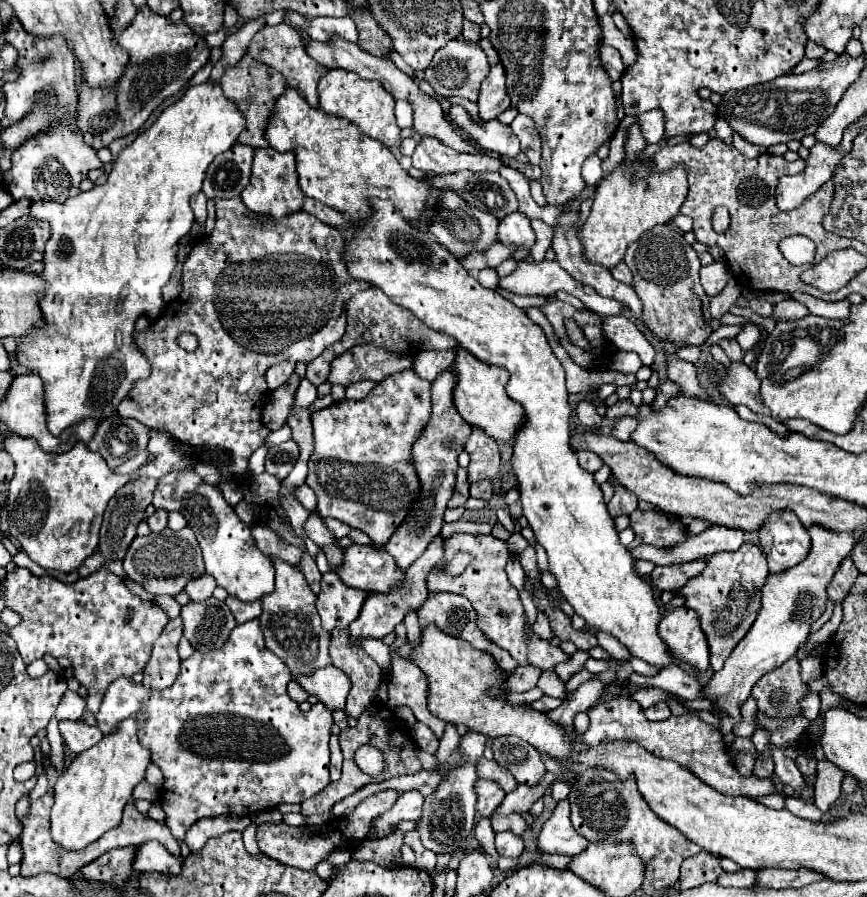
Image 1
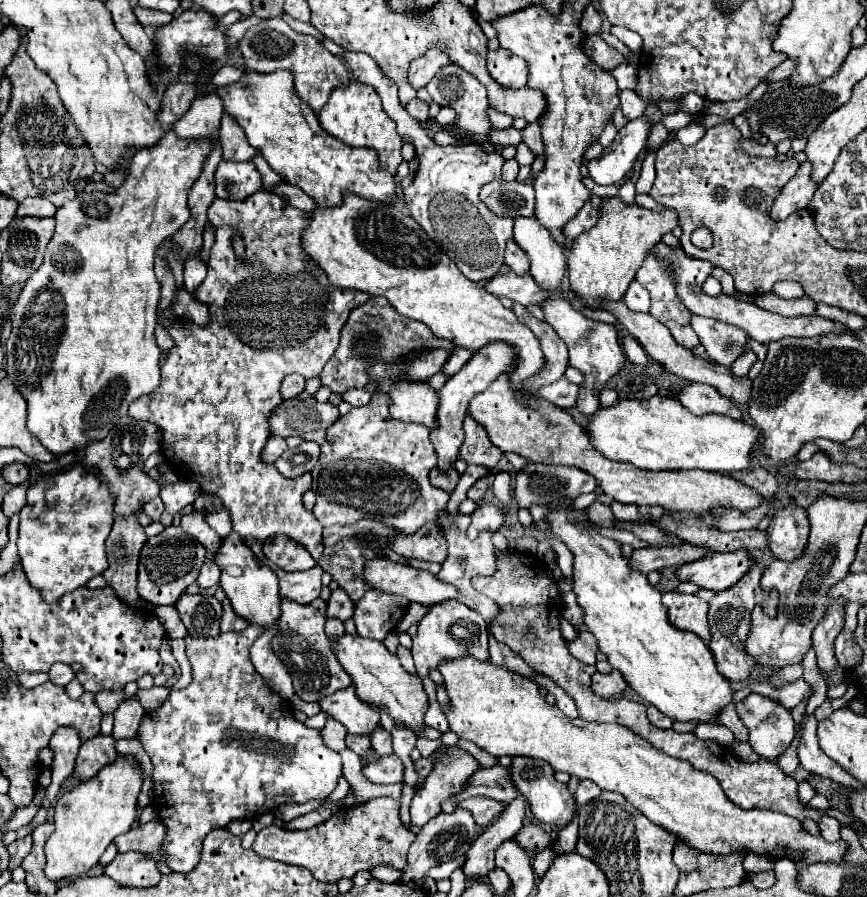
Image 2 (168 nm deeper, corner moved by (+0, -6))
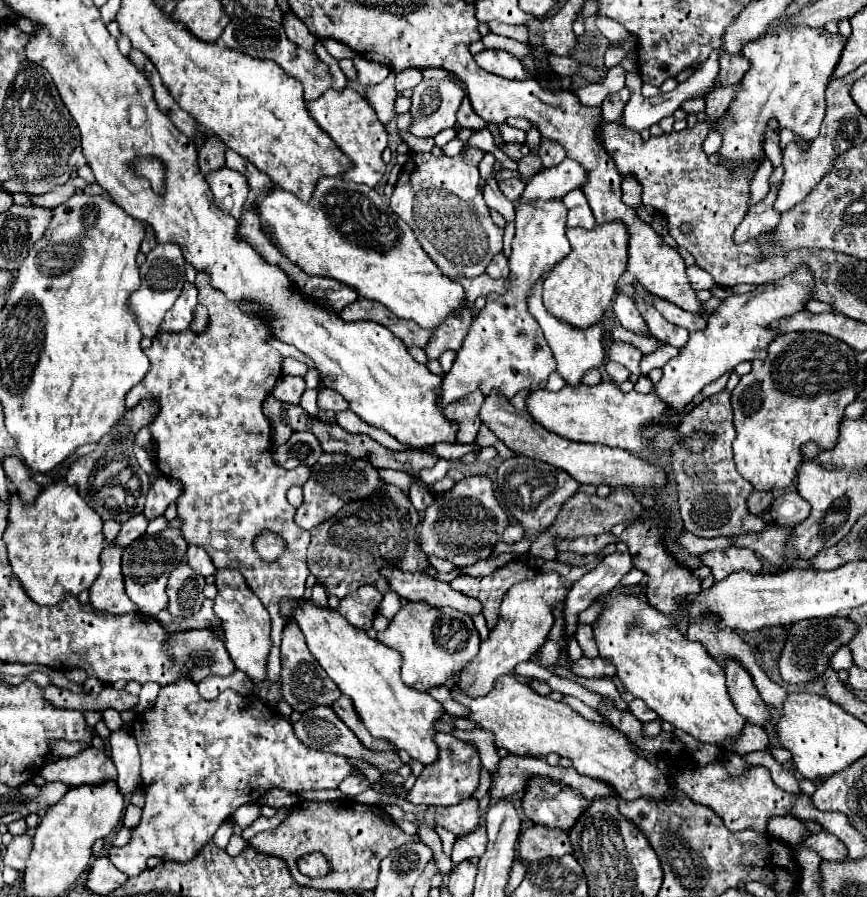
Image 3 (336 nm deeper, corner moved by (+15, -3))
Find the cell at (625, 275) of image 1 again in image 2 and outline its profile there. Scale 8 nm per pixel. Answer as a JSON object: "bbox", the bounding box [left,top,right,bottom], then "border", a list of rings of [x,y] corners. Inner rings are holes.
{"bbox":[623,280,649,312],"border":[[[633,280],[633,282],[629,284],[625,296],[623,296],[623,302],[625,302],[631,310],[647,312],[647,310],[649,310],[649,292]]]}

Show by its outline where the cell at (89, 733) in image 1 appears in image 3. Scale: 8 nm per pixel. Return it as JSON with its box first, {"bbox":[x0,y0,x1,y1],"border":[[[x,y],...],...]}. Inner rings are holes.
{"bbox":[40,747,116,785],"border":[[[90,747],[76,757],[58,759],[52,765],[44,765],[40,769],[40,777],[46,781],[62,781],[66,785],[102,785],[104,781],[116,779],[116,767],[106,753]]]}

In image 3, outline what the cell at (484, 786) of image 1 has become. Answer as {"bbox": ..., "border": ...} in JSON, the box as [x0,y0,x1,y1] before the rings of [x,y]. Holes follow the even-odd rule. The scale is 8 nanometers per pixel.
{"bbox":[436,797,480,837],"border":[[[474,797],[460,801],[452,807],[436,807],[436,823],[448,831],[452,831],[456,837],[468,835],[478,827],[480,813],[478,813],[478,801]]]}

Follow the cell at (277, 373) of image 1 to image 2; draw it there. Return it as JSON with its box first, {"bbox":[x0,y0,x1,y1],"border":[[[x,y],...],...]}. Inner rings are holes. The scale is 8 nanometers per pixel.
{"bbox":[281,374,305,398],"border":[[[291,374],[291,376],[283,378],[283,384],[281,384],[281,396],[283,398],[295,398],[303,390],[305,390],[305,378],[303,376]]]}

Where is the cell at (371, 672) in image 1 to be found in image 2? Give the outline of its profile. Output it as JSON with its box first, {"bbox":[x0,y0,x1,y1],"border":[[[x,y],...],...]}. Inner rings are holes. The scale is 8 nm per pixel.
{"bbox":[325,620,345,640],"border":[[[327,620],[327,624],[325,624],[325,634],[327,634],[331,640],[337,640],[339,636],[345,634],[343,622],[339,622],[339,620]]]}

